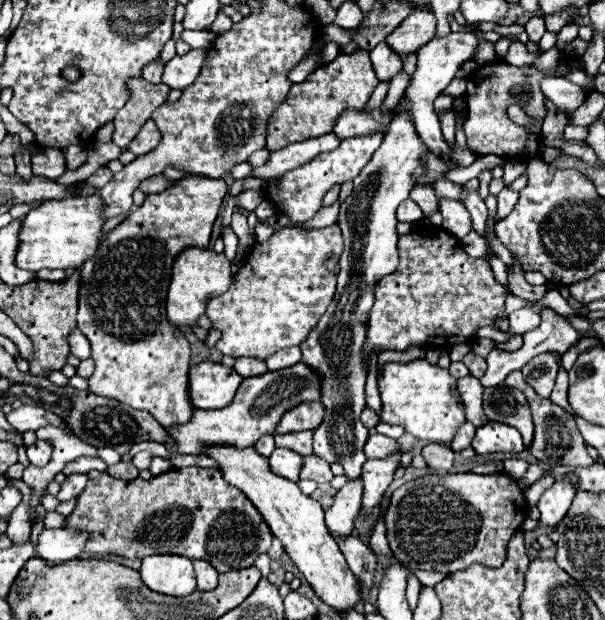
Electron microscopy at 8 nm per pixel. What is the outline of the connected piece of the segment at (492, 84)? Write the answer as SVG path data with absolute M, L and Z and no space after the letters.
M496 62L494 66L480 66L478 72L468 76L468 88L466 88L466 106L468 106L468 118L464 122L464 132L468 138L468 146L476 154L496 154L502 158L526 158L526 136L528 132L522 126L516 126L508 116L506 108L510 104L518 104L526 110L528 116L544 120L546 108L544 108L544 94L540 90L540 80L546 74L532 68L532 66L510 66L504 62Z

